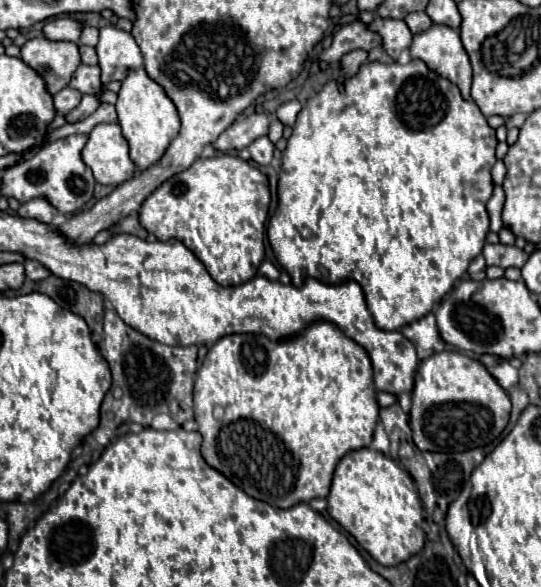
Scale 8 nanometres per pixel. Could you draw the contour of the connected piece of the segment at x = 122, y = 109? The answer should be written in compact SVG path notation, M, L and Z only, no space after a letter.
M144 67L128 71L118 91L116 111L122 125L122 135L126 137L130 147L130 157L140 169L154 165L180 129L180 119L174 103L170 101L170 97L166 97L166 91L152 77L148 77Z

